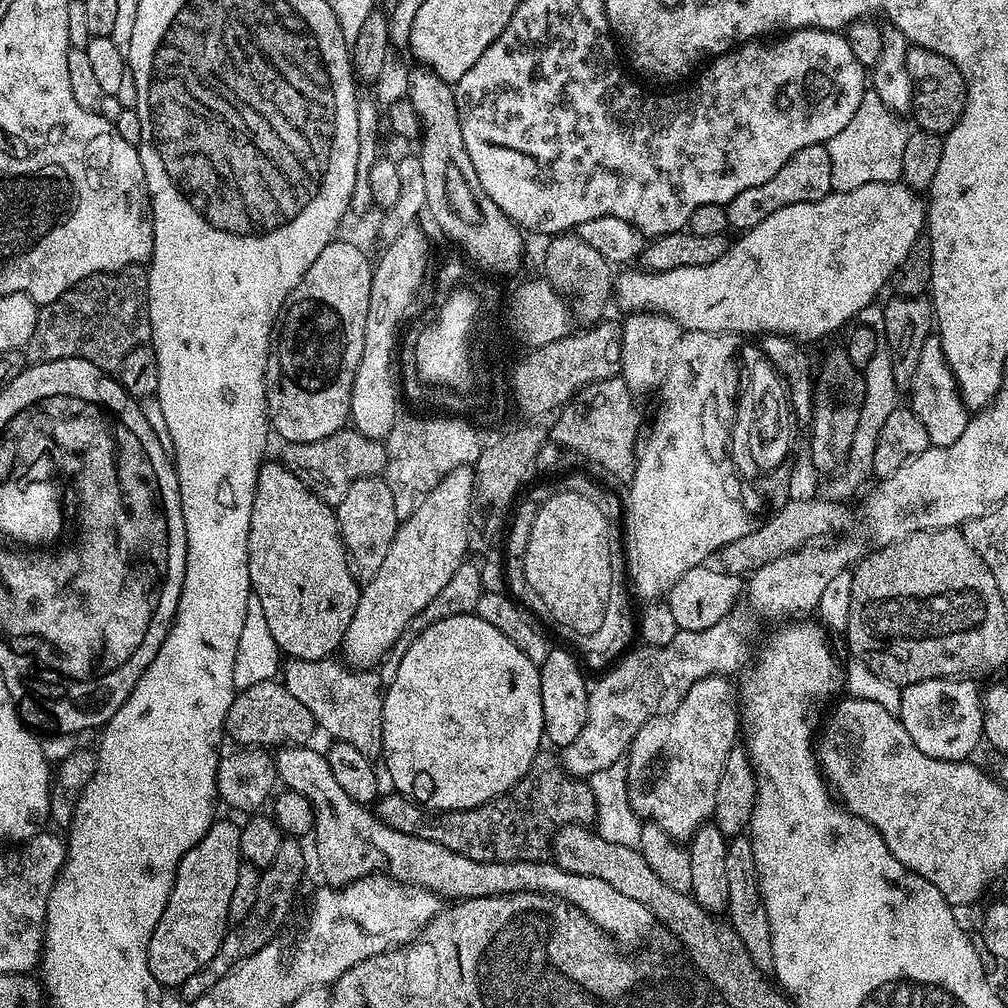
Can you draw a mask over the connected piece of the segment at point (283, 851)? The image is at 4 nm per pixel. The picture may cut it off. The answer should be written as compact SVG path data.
M286 838L282 846L278 846L274 862L270 862L270 866L261 871L254 910L250 910L241 924L232 924L224 934L222 946L218 946L218 954L214 954L214 958L210 958L210 962L206 962L206 966L198 970L198 974L190 974L190 978L180 984L178 995L185 1002L202 998L202 994L210 994L210 990L214 990L214 986L218 986L218 982L222 982L222 978L226 978L226 974L234 970L234 966L250 958L250 954L258 954L262 946L281 935L280 927L287 922L288 915L292 912L292 903L296 900L296 891L304 880L304 848L300 844L303 843L299 839Z

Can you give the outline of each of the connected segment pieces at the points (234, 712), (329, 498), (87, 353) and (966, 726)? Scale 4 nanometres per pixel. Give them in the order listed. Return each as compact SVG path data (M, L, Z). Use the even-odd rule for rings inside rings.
M279 679L259 682L249 689L237 691L225 720L224 731L233 736L240 746L304 746L309 743L312 735L317 735L316 719L286 690L286 686Z
M345 426L339 432L330 434L330 438L318 442L284 444L282 450L284 453L278 456L279 463L284 464L286 470L290 470L290 474L294 474L294 478L298 478L298 482L302 482L302 486L306 486L318 499L333 506L340 504L342 498L346 498L346 494L350 491L350 486L354 486L354 482L358 482L362 478L380 476L388 467L388 455L383 443L379 440L371 440L369 436L363 436L361 432L351 426Z
M131 264L116 272L99 272L82 278L54 302L39 305L34 334L22 349L28 364L58 362L62 358L82 358L112 374L122 366L122 358L152 338L148 309L148 269Z
M944 677L909 684L902 690L899 714L907 733L924 754L939 760L964 760L983 739L983 701L975 681Z

